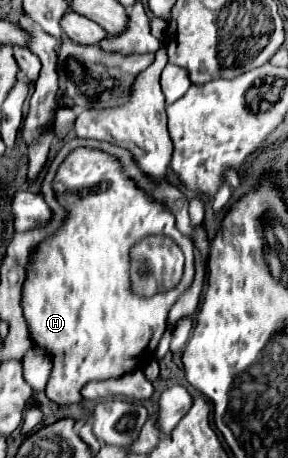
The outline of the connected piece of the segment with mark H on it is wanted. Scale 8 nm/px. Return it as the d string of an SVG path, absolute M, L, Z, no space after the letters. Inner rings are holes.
M75 148L67 154L63 164L59 166L53 178L53 192L57 202L65 208L67 216L57 232L43 242L39 242L27 258L25 266L25 282L21 288L21 308L31 332L31 340L35 348L41 348L53 356L53 368L49 374L49 382L45 394L49 400L57 404L73 404L81 402L79 390L93 380L119 378L129 370L137 370L145 366L167 328L167 314L175 300L191 286L195 276L193 264L193 244L185 234L175 228L175 218L163 202L157 202L151 194L141 190L133 178L129 178L123 170L123 164L117 156L97 150L97 148ZM149 234L165 234L171 236L185 254L185 272L177 288L155 294L151 300L139 298L129 290L129 248Z

